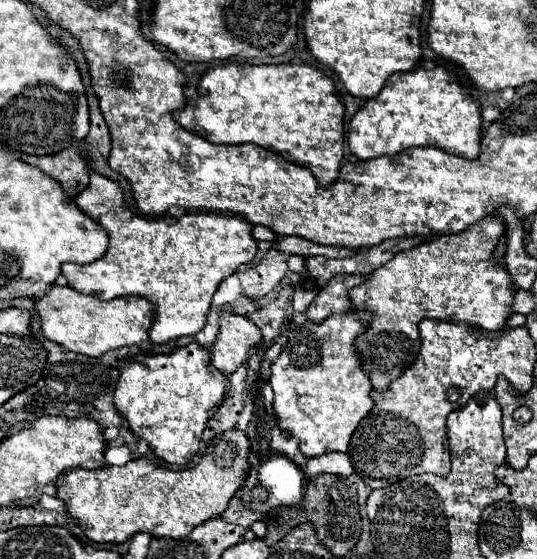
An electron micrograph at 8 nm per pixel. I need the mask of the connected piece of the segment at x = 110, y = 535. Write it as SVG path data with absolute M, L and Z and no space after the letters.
M225 431L215 437L213 445L213 457L211 451L207 451L201 461L193 469L165 469L159 465L153 465L147 459L133 459L121 467L99 467L97 471L67 471L57 477L57 497L65 503L67 513L77 521L77 525L83 529L83 533L97 543L123 543L135 533L151 533L153 537L171 537L181 539L187 537L197 525L219 517L229 499L235 495L235 491L243 485L247 477L247 457L249 457L249 439L241 431Z

